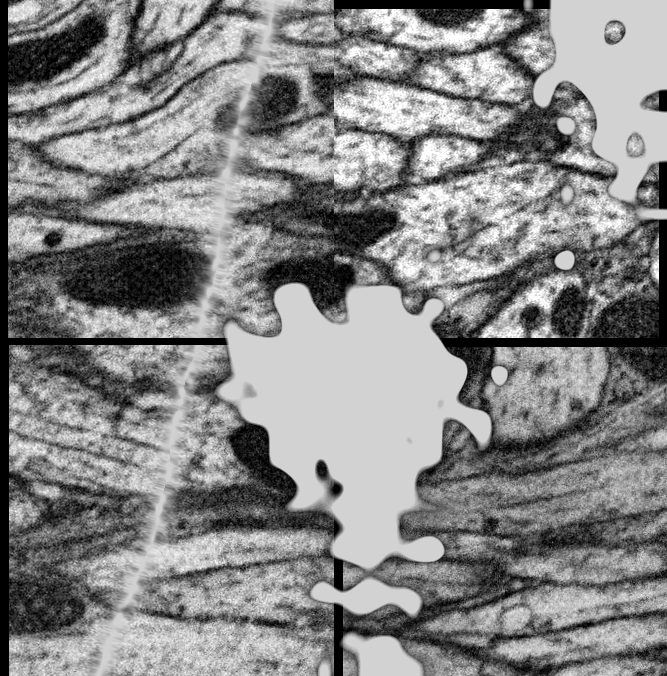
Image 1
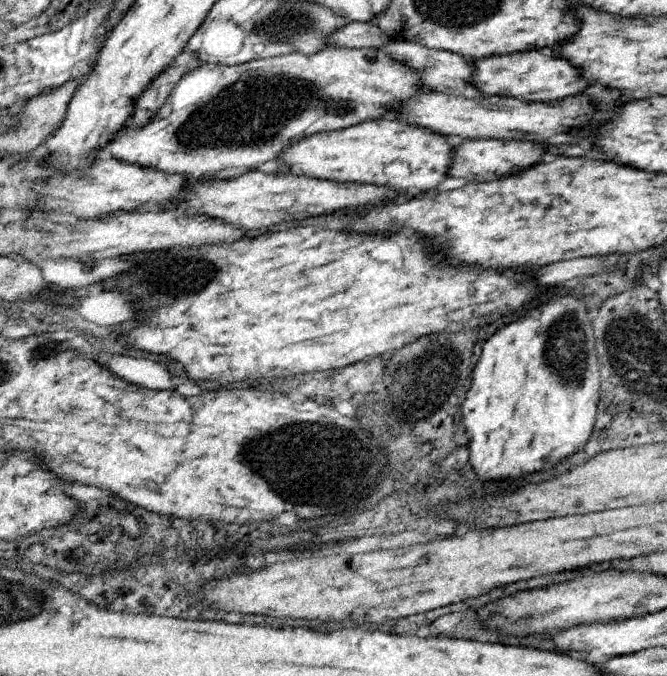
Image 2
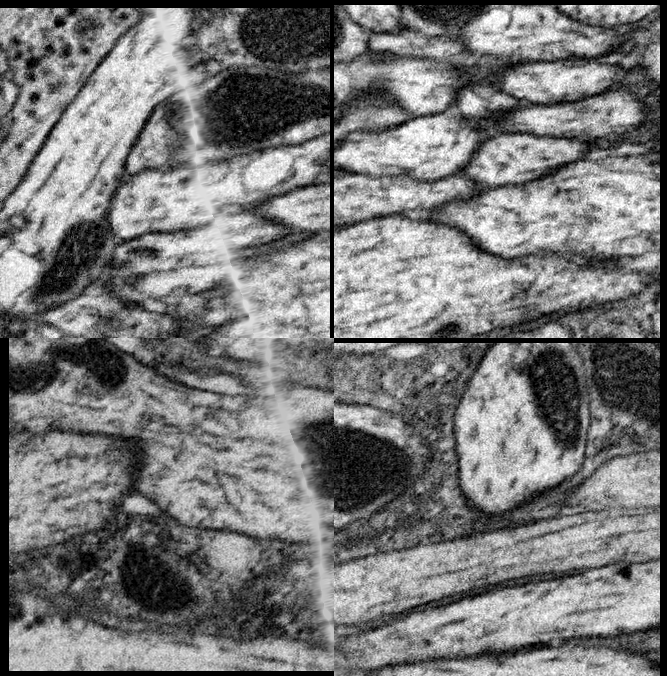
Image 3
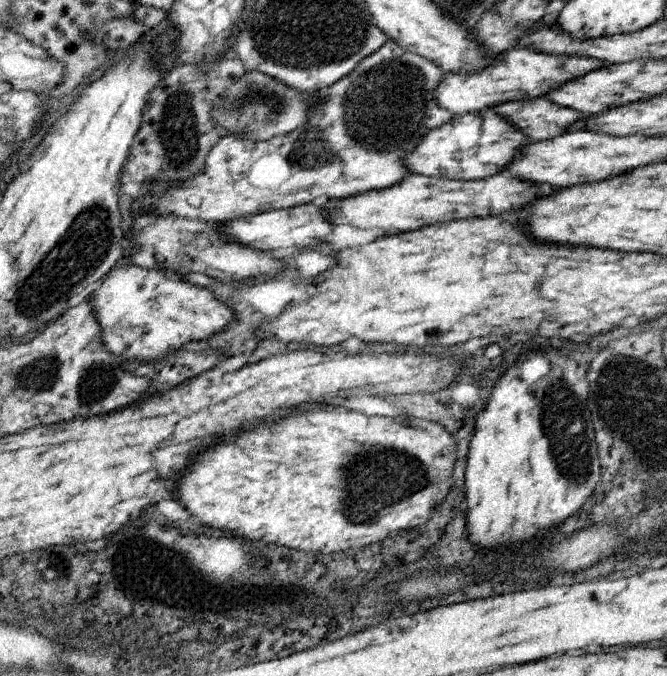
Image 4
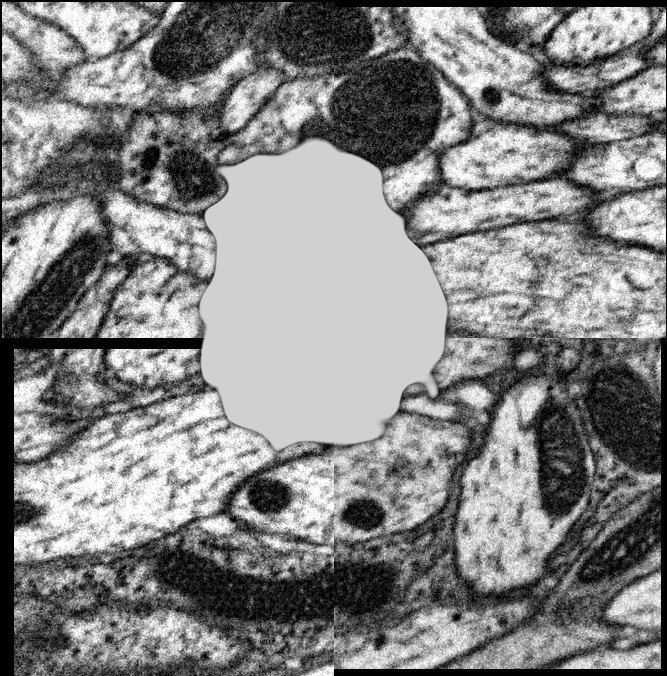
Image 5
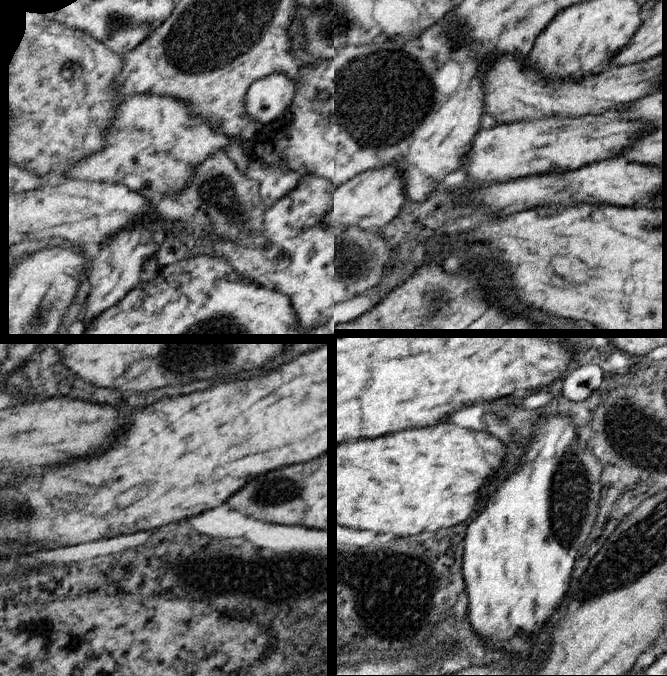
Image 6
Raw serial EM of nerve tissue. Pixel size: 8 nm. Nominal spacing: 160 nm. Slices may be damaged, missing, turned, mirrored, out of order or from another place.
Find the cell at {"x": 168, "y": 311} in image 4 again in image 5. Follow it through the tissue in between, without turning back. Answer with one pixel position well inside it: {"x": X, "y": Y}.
{"x": 161, "y": 319}

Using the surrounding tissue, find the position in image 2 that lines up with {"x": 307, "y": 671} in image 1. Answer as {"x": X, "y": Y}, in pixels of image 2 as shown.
{"x": 297, "y": 669}

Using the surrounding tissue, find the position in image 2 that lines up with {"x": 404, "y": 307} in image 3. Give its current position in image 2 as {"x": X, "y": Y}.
{"x": 413, "y": 308}

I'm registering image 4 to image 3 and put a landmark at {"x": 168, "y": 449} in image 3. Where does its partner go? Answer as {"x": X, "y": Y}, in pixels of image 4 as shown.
{"x": 157, "y": 448}

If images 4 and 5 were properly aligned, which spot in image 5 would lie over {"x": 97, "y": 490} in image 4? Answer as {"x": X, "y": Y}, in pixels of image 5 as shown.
{"x": 110, "y": 500}

